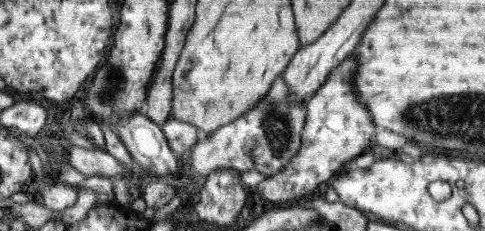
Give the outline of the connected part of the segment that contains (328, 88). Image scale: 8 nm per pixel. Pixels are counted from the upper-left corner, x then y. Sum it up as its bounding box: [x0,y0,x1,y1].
[257,53,376,208]

